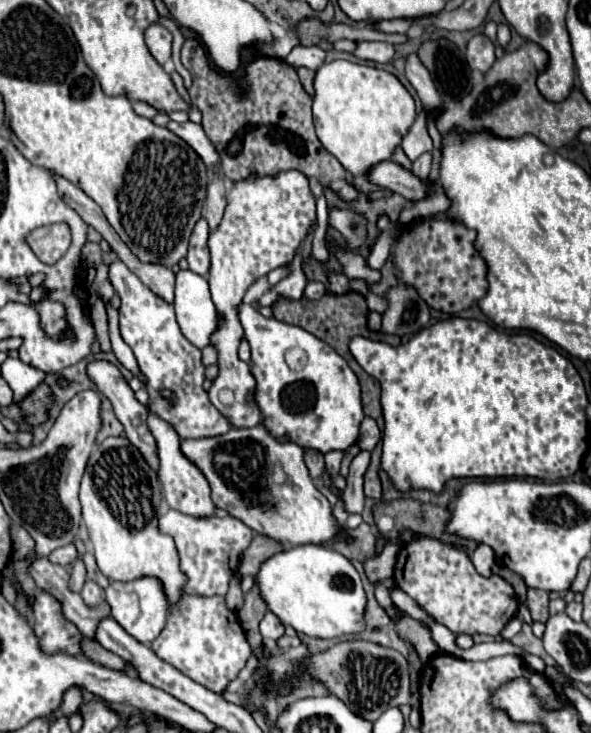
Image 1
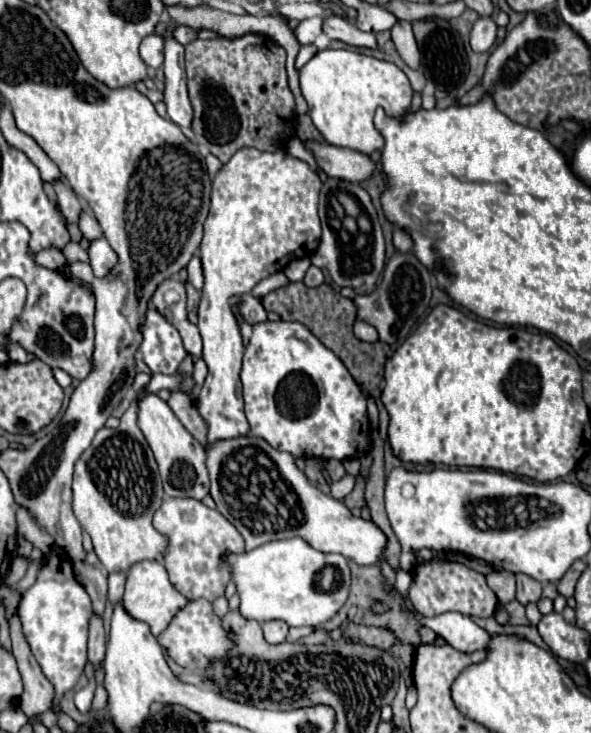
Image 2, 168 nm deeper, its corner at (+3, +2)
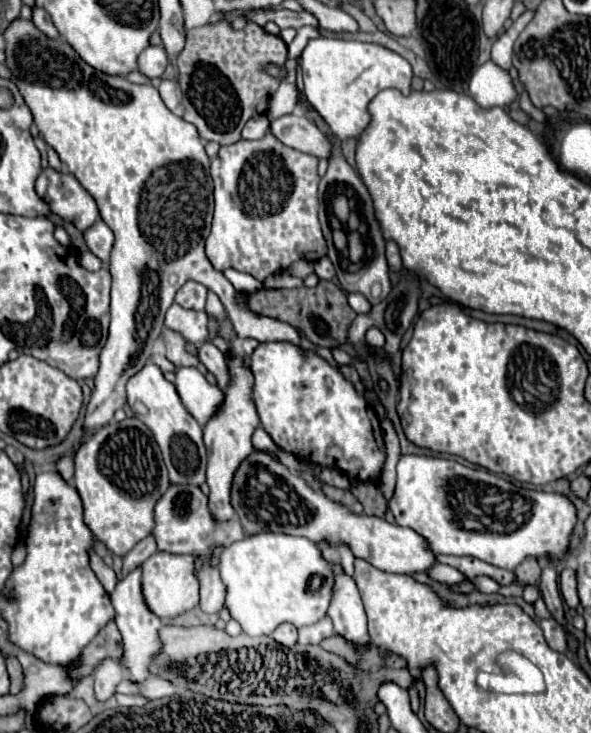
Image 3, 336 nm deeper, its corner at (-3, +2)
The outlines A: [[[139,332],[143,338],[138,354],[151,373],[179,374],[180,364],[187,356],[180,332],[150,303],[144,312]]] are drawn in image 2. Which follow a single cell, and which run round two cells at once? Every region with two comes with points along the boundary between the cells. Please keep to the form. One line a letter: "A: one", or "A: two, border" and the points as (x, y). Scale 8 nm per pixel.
A: one

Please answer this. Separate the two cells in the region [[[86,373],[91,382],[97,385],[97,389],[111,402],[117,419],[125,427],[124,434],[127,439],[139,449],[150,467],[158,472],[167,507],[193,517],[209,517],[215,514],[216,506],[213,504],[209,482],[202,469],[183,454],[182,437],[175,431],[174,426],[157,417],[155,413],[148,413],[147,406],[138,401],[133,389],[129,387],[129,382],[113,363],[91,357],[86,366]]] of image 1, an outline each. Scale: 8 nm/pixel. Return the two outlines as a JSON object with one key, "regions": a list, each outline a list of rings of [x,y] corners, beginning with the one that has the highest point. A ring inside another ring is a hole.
{"regions":[[[[91,357],[86,366],[86,373],[87,377],[91,379],[91,382],[97,385],[97,389],[111,402],[117,419],[122,423],[123,427],[125,427],[124,434],[127,436],[127,439],[131,441],[133,446],[139,449],[139,452],[141,452],[143,458],[146,458],[150,467],[157,471],[159,469],[159,459],[156,456],[155,438],[153,438],[147,426],[147,406],[138,401],[133,389],[129,387],[129,382],[123,378],[120,369],[113,363]]],[[[155,413],[147,414],[147,426],[155,438],[156,456],[159,459],[158,479],[162,485],[162,495],[167,507],[193,517],[209,517],[215,514],[216,506],[213,504],[209,482],[202,469],[183,454],[182,437],[175,431],[174,426],[157,417]]]]}

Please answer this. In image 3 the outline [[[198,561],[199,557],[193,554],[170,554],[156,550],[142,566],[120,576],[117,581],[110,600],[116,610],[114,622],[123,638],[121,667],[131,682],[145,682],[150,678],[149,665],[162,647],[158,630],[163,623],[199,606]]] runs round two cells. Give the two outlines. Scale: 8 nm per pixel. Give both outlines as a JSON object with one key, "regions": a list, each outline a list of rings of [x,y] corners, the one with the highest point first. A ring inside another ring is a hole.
{"regions":[[[[156,550],[156,553],[142,563],[141,583],[146,604],[164,622],[181,615],[192,607],[199,606],[198,561],[199,557],[193,554],[170,554]]],[[[135,567],[125,576],[120,576],[117,581],[116,588],[110,594],[110,600],[114,610],[116,610],[116,618],[114,622],[118,626],[118,630],[123,638],[123,656],[121,659],[121,667],[125,670],[126,677],[131,682],[145,682],[150,678],[149,665],[153,662],[153,658],[161,650],[162,644],[159,639],[158,630],[164,623],[163,619],[158,618],[146,604],[142,590],[142,568]]]]}

